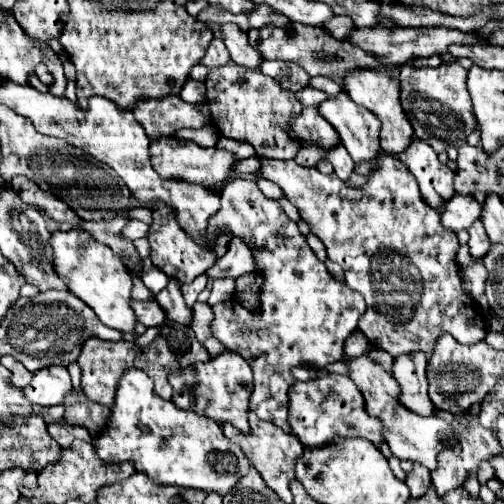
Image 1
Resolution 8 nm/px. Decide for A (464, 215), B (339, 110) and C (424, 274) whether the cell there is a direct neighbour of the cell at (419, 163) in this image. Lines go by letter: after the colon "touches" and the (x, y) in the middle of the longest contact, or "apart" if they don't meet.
A: touches (447, 201)
B: apart
C: touches (417, 183)

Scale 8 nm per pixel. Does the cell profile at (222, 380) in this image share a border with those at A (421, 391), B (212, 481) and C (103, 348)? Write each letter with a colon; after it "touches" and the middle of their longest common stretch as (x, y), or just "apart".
A: apart
B: touches (196, 413)
C: touches (192, 364)

